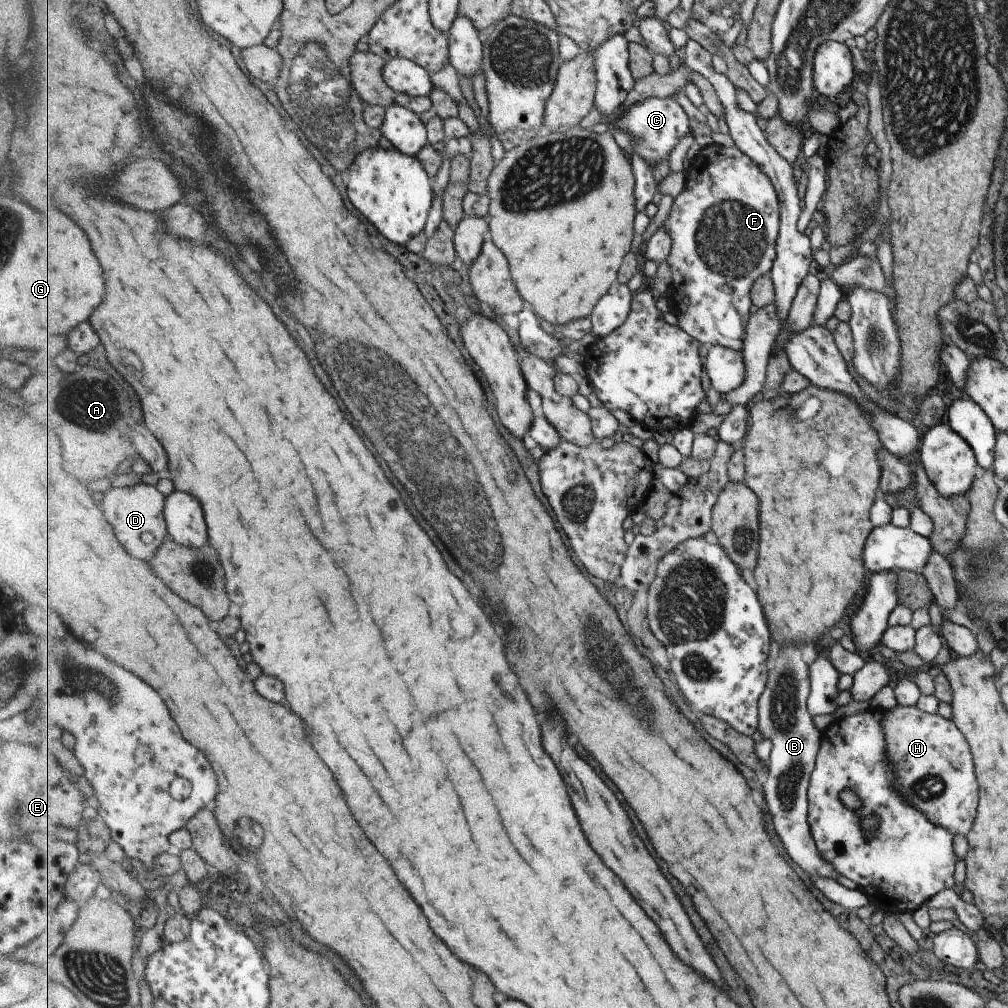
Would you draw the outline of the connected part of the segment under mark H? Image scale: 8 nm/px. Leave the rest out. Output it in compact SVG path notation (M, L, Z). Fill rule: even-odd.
M895 704L893 708L883 712L880 727L884 738L884 753L894 776L892 789L908 805L922 812L930 824L947 829L951 834L965 836L971 830L975 818L977 782L973 776L973 761L969 745L956 724L938 713L923 712L915 705Z

